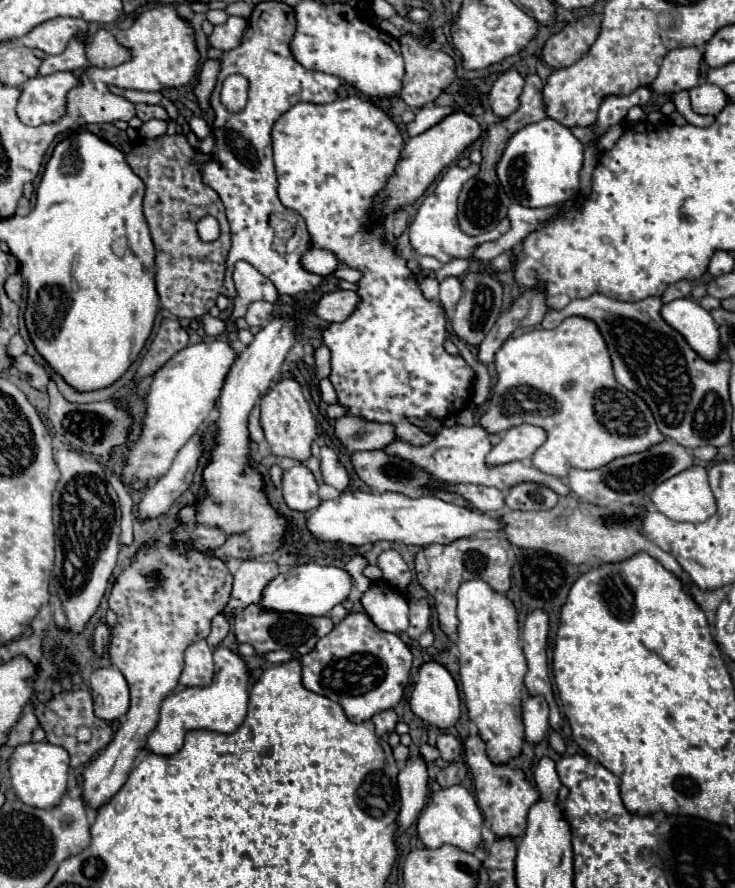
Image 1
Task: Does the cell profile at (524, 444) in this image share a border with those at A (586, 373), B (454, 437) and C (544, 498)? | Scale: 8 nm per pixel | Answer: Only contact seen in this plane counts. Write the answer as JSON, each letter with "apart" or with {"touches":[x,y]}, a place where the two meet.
{"A":{"touches":[544,439]},"B":{"touches":[502,463]},"C":"apart"}

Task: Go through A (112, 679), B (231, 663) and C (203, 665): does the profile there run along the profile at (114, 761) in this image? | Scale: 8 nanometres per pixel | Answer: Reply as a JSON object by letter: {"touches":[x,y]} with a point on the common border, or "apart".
{"A":{"touches":[128,690]},"B":{"touches":[158,716]},"C":{"touches":[184,659]}}

